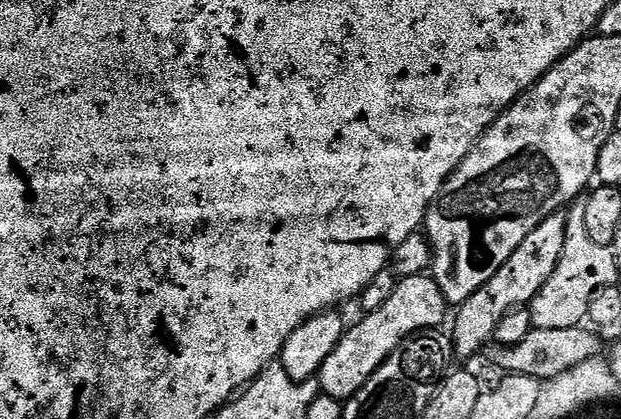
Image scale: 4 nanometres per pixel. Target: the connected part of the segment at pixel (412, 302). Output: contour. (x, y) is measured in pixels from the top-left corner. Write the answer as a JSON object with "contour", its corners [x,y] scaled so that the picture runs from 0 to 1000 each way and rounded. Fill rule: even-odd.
{"contour":[[[676,654],[641,671],[636,697],[623,706],[623,716],[609,740],[588,749],[583,768],[575,768],[557,785],[556,797],[546,811],[539,840],[527,850],[527,859],[517,874],[515,907],[517,938],[560,955],[591,916],[591,907],[612,878],[617,859],[636,840],[636,831],[654,807],[670,800],[673,792],[689,792],[709,780],[717,759],[720,723],[707,678],[696,659]]]}

